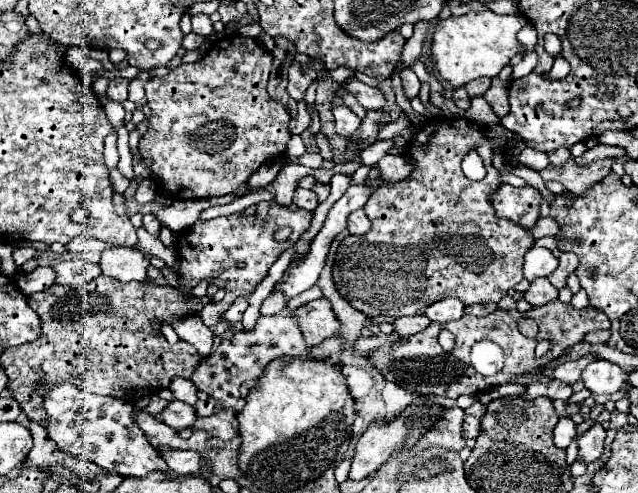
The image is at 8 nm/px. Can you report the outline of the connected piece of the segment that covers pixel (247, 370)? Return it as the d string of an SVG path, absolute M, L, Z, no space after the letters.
M285 307L277 315L263 315L259 317L255 329L251 331L235 331L233 337L223 339L221 344L193 373L191 381L199 391L205 391L209 397L217 399L223 409L235 407L239 401L239 387L247 379L257 379L265 365L275 357L289 355L289 357L305 357L307 355L305 337L301 337L301 329L295 317L295 309Z

